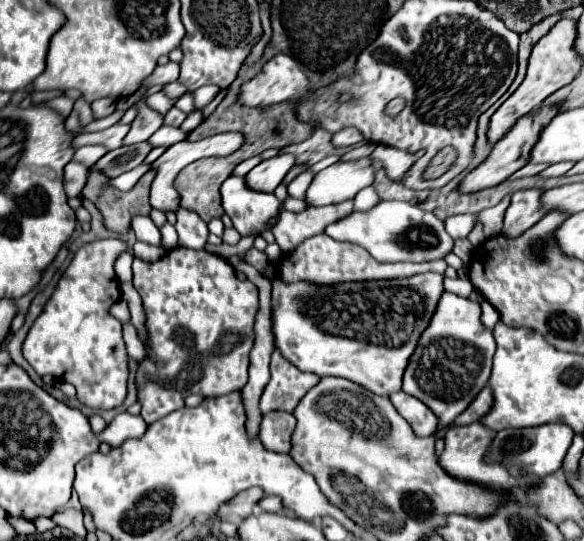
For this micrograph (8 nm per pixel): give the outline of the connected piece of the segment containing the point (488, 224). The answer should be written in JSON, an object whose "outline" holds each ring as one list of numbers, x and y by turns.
{"outline":[[506,196,506,200,502,200,500,204,488,208,488,210,482,210,478,214,478,220,484,226,484,236,486,238,492,238,494,234,502,232,502,218,504,218,504,210,508,208,508,204,510,204,510,196]]}

